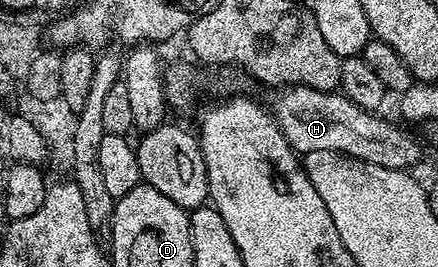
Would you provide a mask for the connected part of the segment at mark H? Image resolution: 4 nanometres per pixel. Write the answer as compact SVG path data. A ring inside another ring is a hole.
M287 86L276 91L273 98L272 113L277 119L277 127L291 144L291 148L298 155L304 156L311 152L337 152L346 154L349 158L358 158L361 162L375 164L384 170L400 170L413 168L421 158L421 146L404 130L404 125L396 126L380 113L359 108L359 104L352 102L347 95L327 90L312 90L306 86Z

